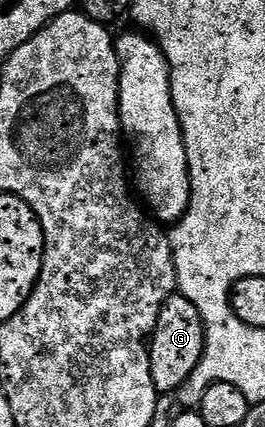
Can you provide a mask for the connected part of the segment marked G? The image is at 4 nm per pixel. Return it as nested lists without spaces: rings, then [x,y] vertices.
[[[174,294],[167,297],[148,346],[151,378],[158,393],[176,393],[177,389],[189,379],[189,375],[197,369],[197,363],[205,353],[205,327],[199,310],[195,310],[195,306],[191,306],[191,302],[187,302],[185,296]]]

